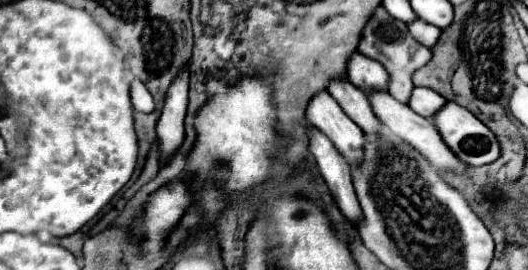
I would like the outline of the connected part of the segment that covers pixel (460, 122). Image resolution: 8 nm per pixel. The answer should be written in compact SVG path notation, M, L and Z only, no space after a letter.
M448 101L436 115L434 115L434 125L440 131L440 137L444 139L444 143L450 147L450 151L460 157L462 163L476 167L476 165L486 165L498 159L500 155L500 145L494 137L494 133L482 123L478 121L472 113L468 113L464 107L460 107L458 103Z

